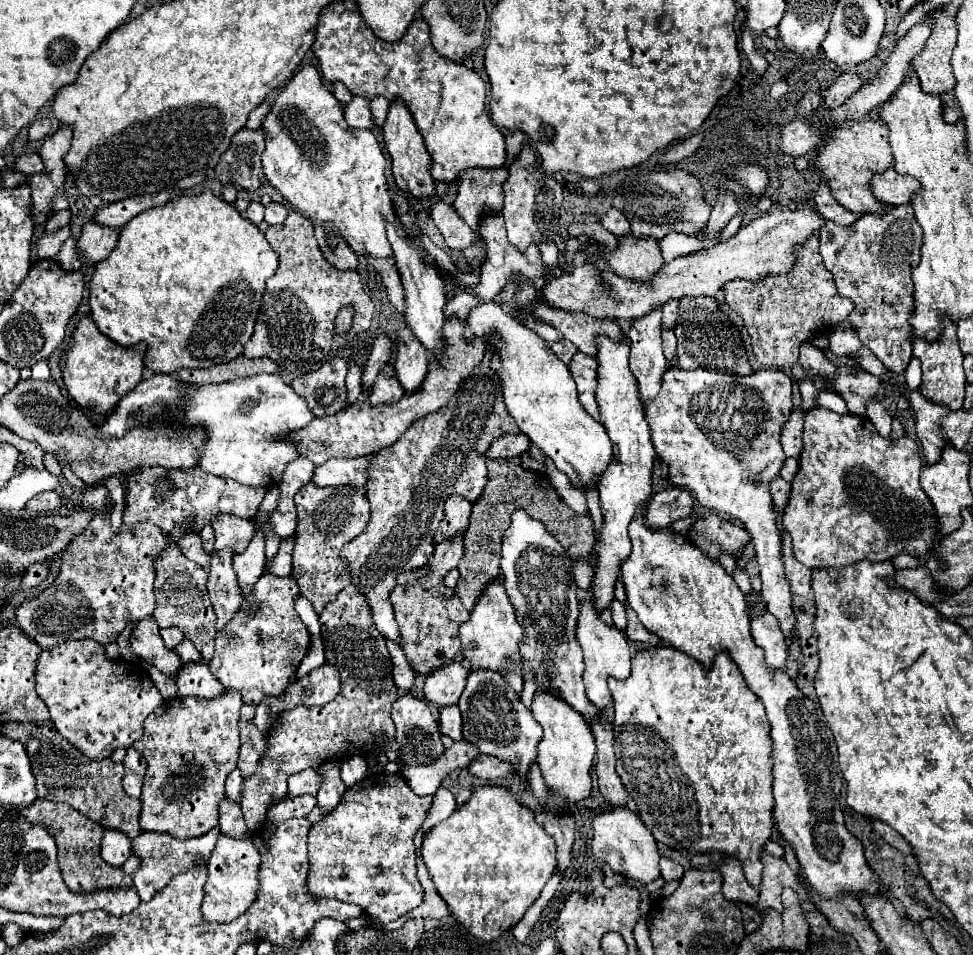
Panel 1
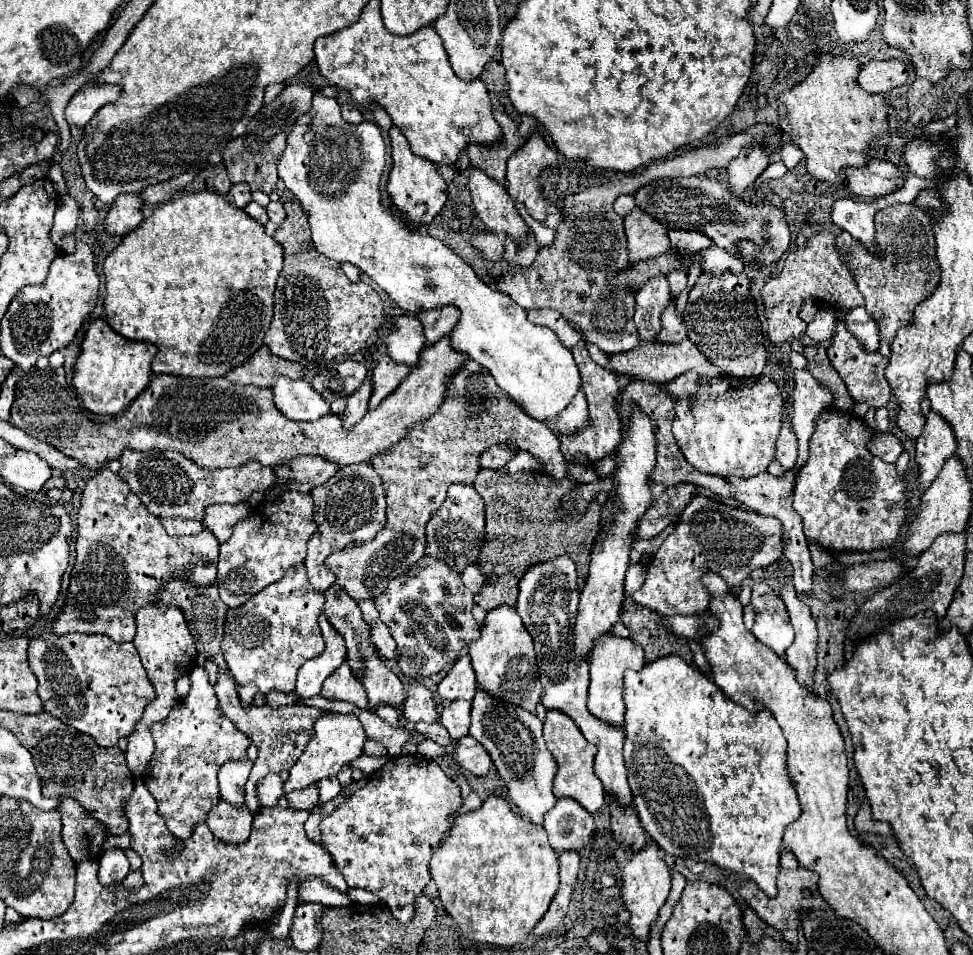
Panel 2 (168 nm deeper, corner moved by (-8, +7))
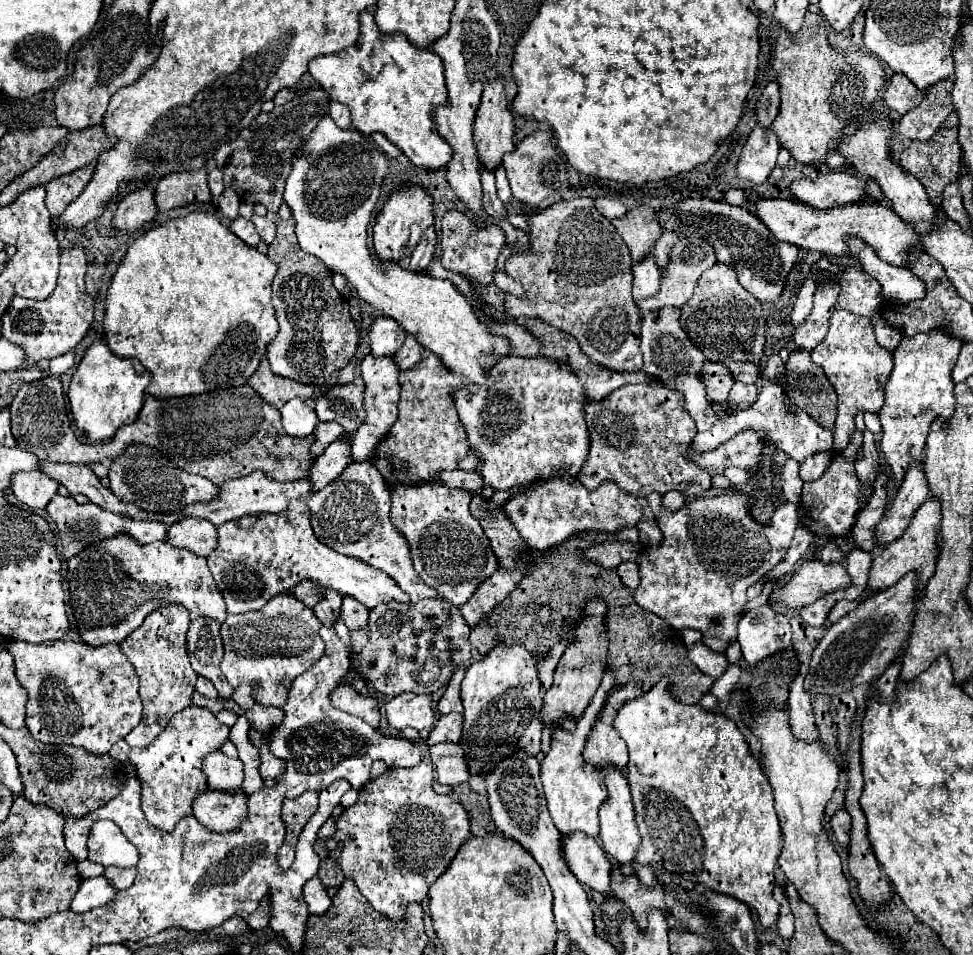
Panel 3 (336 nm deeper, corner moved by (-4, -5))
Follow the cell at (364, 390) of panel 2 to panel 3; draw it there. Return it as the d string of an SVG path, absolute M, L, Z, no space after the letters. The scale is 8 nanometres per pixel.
M350 436L338 438L322 452L322 456L316 458L310 476L310 480L316 484L316 490L330 484L350 464L350 446L352 446Z

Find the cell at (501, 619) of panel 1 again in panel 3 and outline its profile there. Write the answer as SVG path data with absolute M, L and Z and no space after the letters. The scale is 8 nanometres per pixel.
M500 640L482 660L474 662L462 680L462 704L464 704L464 732L462 748L470 764L470 772L484 774L494 768L496 760L508 756L512 748L528 748L528 752L540 752L540 688L536 658L520 644L508 644Z

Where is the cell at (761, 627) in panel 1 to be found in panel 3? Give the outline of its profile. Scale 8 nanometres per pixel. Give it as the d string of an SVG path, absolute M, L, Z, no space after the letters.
M770 606L750 610L738 622L738 642L744 660L754 666L792 646L790 622Z

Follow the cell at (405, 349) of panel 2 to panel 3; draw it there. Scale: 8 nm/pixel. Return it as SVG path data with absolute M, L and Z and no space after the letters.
M386 316L376 318L370 328L372 356L392 358L404 344L406 336L408 336L408 332L404 332L404 328L400 328L400 324L396 324L396 320L386 318Z

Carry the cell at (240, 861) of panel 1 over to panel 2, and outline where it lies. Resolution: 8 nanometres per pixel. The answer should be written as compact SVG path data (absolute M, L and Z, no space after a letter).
M220 798L220 804L208 812L208 828L212 834L228 844L242 844L250 836L254 814L248 812L248 808L236 808L234 804L228 804Z

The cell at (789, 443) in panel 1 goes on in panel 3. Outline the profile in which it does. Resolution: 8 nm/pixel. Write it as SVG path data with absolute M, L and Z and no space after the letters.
M788 458L786 464L782 466L782 472L780 472L780 482L782 482L782 494L788 502L794 502L798 504L800 502L800 488L802 488L802 478L798 476L798 468L800 468L800 462Z

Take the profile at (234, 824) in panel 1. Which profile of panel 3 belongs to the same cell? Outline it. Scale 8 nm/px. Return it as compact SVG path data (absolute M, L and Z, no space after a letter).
M212 752L212 756L206 756L204 758L204 774L208 776L210 790L218 790L218 792L238 792L240 786L242 786L242 780L244 780L242 760L232 760L224 752Z

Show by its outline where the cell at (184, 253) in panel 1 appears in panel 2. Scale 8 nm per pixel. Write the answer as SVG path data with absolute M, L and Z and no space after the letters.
M204 190L198 194L186 194L178 200L160 204L152 214L130 234L122 238L122 242L108 254L104 262L104 278L106 278L106 298L104 298L104 310L106 310L106 322L118 332L120 336L128 340L142 340L150 342L158 348L156 362L152 372L154 374L174 374L174 376L190 376L190 378L212 378L212 376L224 376L230 370L244 364L260 346L264 340L266 330L272 322L272 294L276 288L276 278L282 270L282 246L264 232L262 224L256 224L256 220L248 218L248 214L234 204L230 204L226 198L222 198L216 192Z

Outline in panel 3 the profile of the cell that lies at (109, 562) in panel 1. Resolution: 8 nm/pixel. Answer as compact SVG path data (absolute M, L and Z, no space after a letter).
M118 534L86 546L68 560L68 586L78 636L90 646L124 642L150 612L164 604L186 608L192 620L198 616L226 620L224 600L208 572L206 558L168 542L136 544L130 534Z

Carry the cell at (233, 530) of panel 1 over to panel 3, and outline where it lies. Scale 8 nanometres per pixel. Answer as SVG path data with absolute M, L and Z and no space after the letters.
M184 518L170 526L168 542L178 548L188 548L198 556L208 556L218 546L218 530L204 518Z

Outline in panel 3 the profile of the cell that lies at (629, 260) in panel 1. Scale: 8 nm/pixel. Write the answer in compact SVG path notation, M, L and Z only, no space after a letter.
M634 206L628 210L628 216L620 220L612 220L622 240L628 244L634 264L642 262L650 252L656 240L662 236L660 224L656 224L652 206Z

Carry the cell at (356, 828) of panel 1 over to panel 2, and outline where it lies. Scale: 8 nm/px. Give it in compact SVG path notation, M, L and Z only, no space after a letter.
M402 754L402 756L390 758L380 770L376 770L374 774L370 774L366 786L362 786L360 790L356 790L356 792L354 792L350 798L346 798L330 816L326 816L326 818L320 822L322 846L330 852L330 856L332 856L332 860L334 860L336 868L342 872L344 880L348 882L350 888L364 888L364 890L372 892L374 896L378 896L378 898L390 908L392 916L394 916L398 922L408 922L408 920L414 916L414 902L416 902L416 898L422 896L424 886L430 882L430 868L428 868L428 864L430 864L430 858L432 858L432 854L434 854L434 848L440 846L440 842L448 836L450 828L454 826L454 818L456 818L460 806L462 806L462 796L460 796L458 784L456 784L452 778L448 778L448 776L442 772L442 768L440 768L434 760L424 758L424 756L420 756L420 754Z

